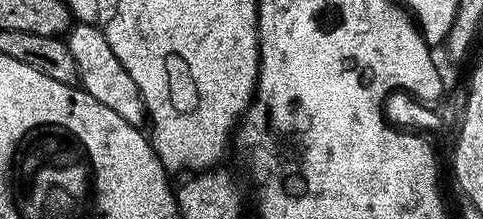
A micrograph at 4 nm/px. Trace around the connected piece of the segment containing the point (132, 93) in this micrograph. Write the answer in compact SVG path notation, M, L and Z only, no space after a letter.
M76 23L68 33L67 43L69 53L77 63L79 80L85 91L103 102L103 106L115 110L115 114L119 114L119 118L123 118L127 123L134 126L144 125L144 120L145 123L147 120L145 99L141 96L141 90L133 75L125 69L123 62L119 62L108 35L95 25Z

